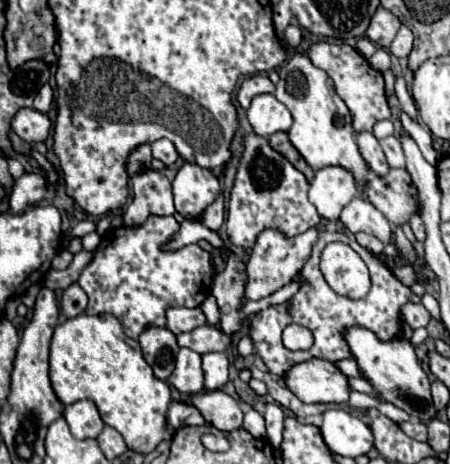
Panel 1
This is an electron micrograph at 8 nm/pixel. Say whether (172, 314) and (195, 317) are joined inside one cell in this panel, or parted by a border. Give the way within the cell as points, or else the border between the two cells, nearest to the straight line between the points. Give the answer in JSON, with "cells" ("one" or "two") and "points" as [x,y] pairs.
{"cells":"one","points":[[183,314]]}

